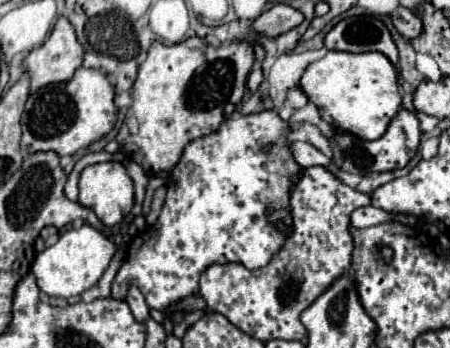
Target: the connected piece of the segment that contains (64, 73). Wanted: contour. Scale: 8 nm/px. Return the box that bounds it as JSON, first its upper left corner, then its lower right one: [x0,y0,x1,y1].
[24,16,84,92]

